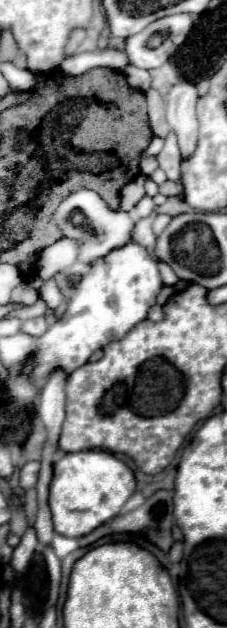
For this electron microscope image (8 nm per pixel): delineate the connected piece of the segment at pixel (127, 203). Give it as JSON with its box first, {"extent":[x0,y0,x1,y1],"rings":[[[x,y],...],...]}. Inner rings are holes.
{"extent":[119,175,145,211],"rings":[[[139,175],[135,181],[131,181],[131,183],[127,183],[123,187],[123,191],[121,191],[121,205],[119,205],[119,207],[123,207],[123,211],[133,209],[137,205],[137,201],[145,195],[143,179],[145,179],[145,175]]]}

